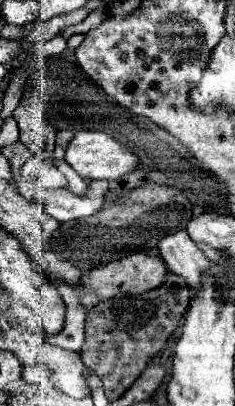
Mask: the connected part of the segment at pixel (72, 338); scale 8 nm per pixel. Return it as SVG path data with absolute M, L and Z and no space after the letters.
M67 285L57 286L66 304L64 328L57 335L46 335L45 342L63 349L80 352L85 341L86 315L78 295Z

